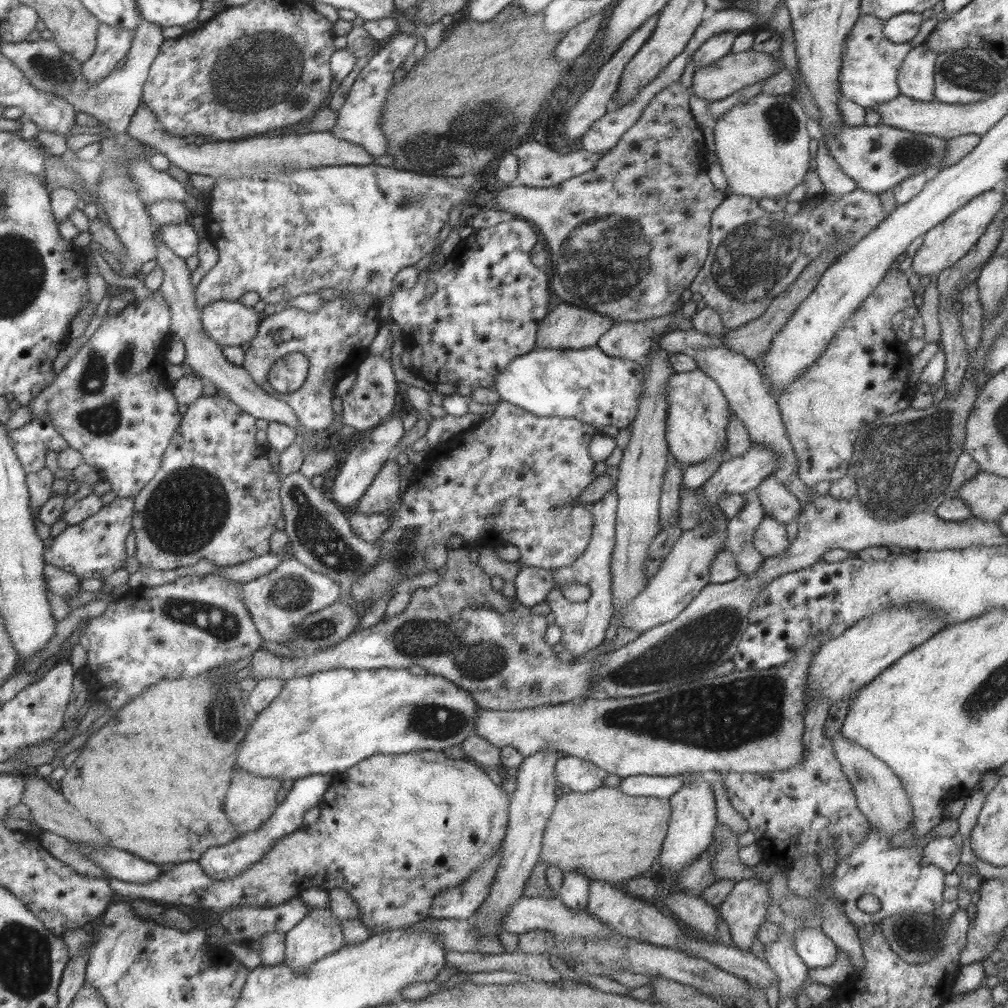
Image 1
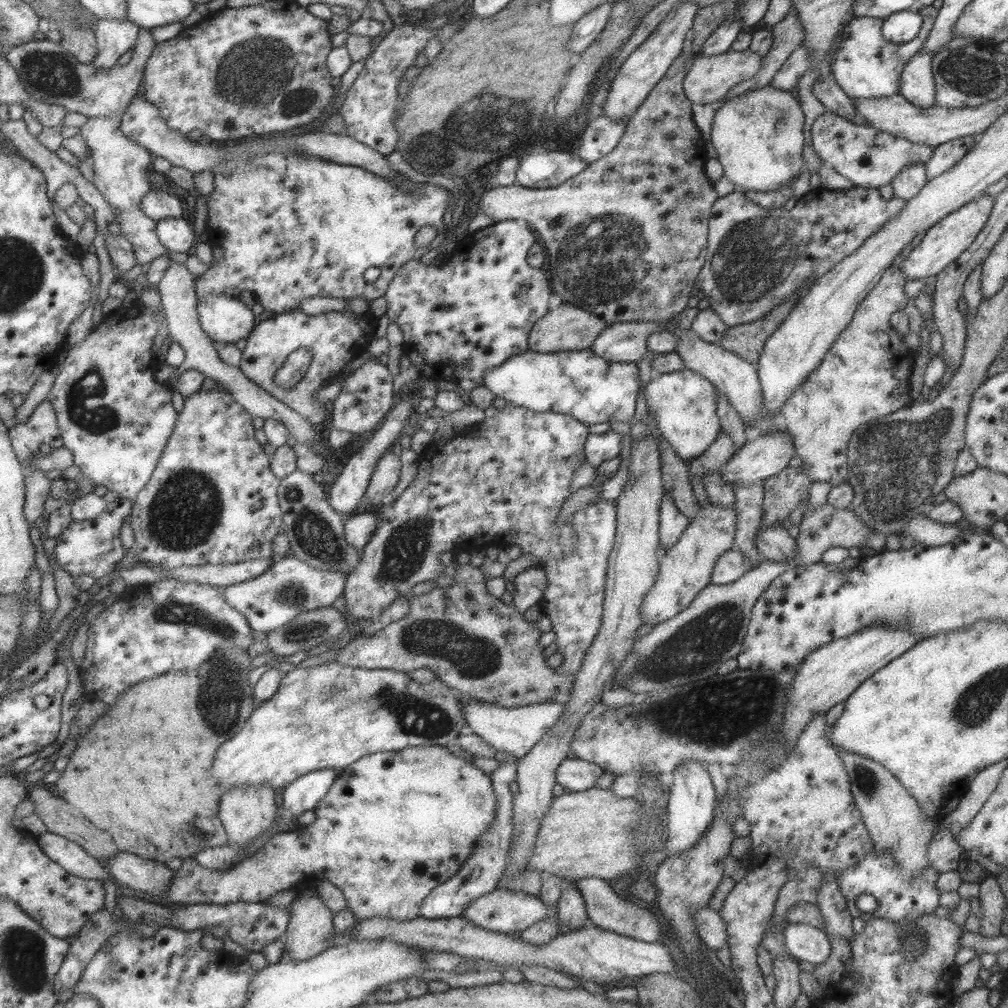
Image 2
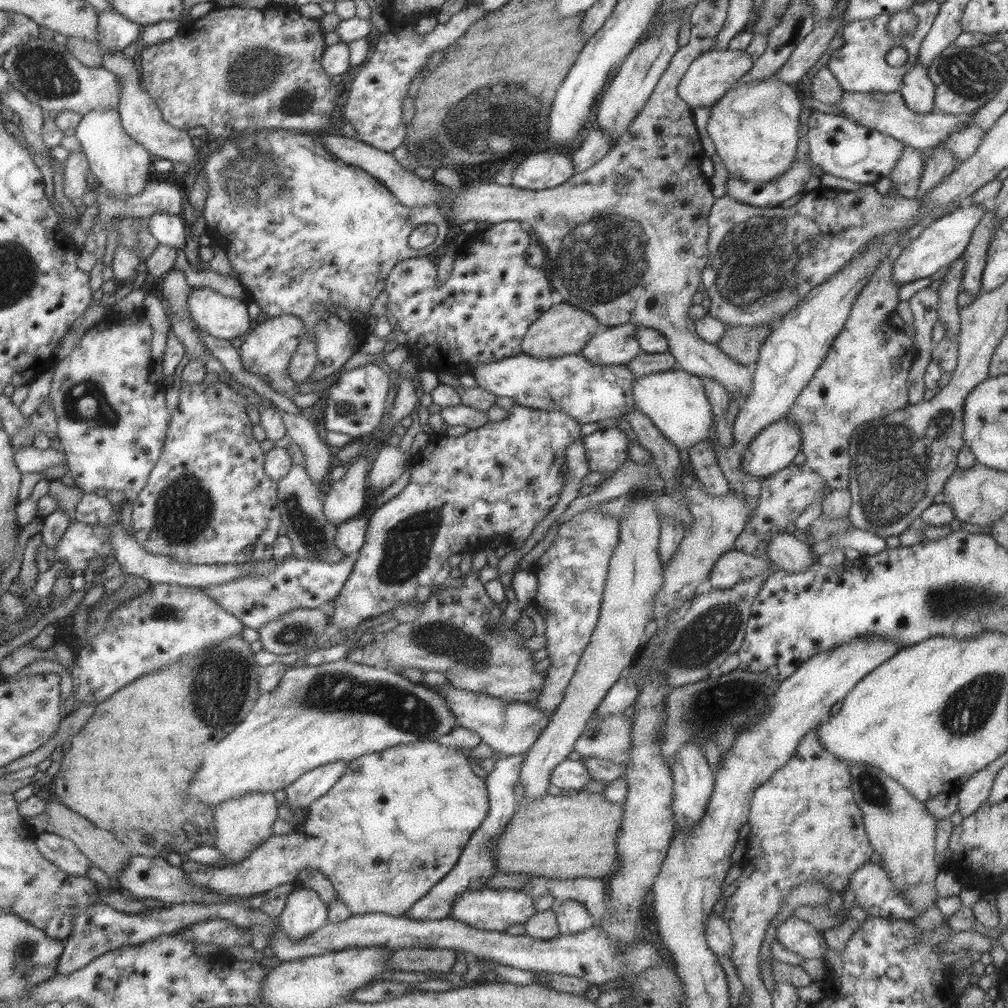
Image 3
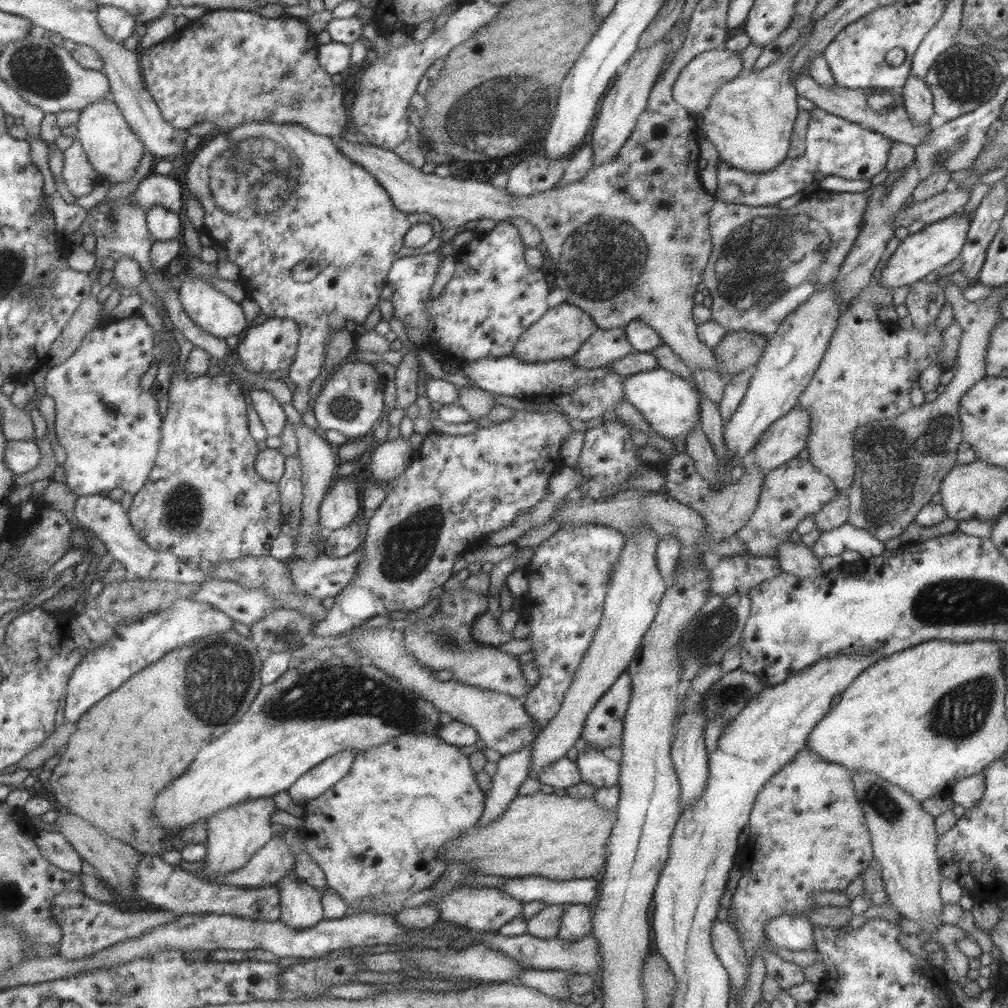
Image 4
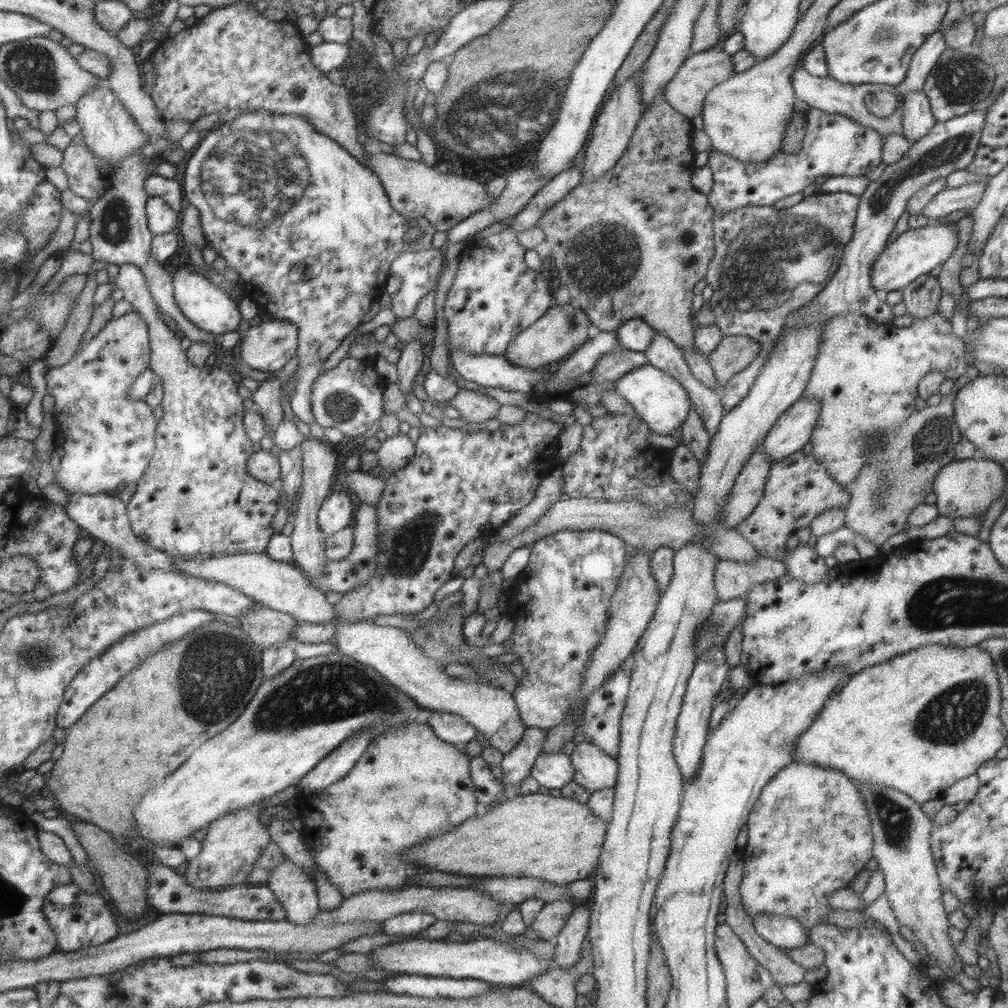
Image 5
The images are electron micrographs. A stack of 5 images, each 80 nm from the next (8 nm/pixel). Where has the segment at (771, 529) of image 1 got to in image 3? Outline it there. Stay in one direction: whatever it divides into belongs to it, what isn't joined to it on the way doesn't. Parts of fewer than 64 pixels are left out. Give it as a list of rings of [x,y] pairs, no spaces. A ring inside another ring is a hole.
[[[786,532],[771,537],[763,557],[769,559],[777,568],[789,572],[805,572],[816,564],[810,548]]]

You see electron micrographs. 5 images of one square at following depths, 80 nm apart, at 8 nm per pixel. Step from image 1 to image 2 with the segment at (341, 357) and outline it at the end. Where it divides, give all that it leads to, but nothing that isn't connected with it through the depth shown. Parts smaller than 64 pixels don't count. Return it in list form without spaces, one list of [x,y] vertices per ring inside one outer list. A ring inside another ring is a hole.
[[[298,308],[276,314],[266,320],[258,320],[245,338],[246,345],[241,348],[242,358],[238,370],[256,386],[303,416],[311,426],[319,428],[325,420],[325,403],[314,401],[316,393],[329,385],[329,380],[343,372],[342,369],[347,363],[365,353],[365,348],[374,336],[377,318],[364,311],[361,311],[361,315],[354,315],[354,312],[350,309],[345,313],[327,311],[307,315]],[[297,349],[307,350],[311,354],[311,363],[299,383],[293,388],[283,390],[274,384],[273,376],[283,365],[287,355]]]

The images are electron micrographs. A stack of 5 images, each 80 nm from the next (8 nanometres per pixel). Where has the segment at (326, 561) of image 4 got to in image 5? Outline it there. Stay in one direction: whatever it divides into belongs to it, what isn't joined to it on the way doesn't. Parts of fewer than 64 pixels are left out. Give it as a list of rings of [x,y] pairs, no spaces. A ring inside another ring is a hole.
[[[355,500],[356,507],[353,513],[353,538],[352,547],[350,553],[341,560],[328,560],[326,564],[326,574],[320,576],[320,578],[312,578],[312,576],[306,576],[310,583],[317,587],[323,594],[327,591],[341,593],[342,595],[362,584],[366,584],[368,580],[376,572],[376,556],[378,555],[378,520],[376,506],[369,506],[369,504],[363,504],[359,500]]]

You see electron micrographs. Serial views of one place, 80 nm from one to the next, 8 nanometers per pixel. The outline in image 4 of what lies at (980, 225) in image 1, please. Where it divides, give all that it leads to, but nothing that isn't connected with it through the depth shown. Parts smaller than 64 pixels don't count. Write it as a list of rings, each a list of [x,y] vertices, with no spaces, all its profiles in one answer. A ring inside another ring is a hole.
[[[961,212],[954,213],[947,218],[924,225],[917,232],[907,233],[884,262],[884,266],[880,267],[880,284],[892,290],[899,286],[908,286],[916,280],[921,280],[932,270],[939,270],[954,258],[959,257],[959,251],[965,242],[971,217],[972,213],[969,215],[964,215]]]

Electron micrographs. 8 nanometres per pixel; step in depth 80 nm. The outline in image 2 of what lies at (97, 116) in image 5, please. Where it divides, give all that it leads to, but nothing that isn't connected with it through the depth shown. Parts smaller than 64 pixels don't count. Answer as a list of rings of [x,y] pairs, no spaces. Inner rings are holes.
[[[88,117],[78,127],[78,133],[91,153],[91,168],[94,172],[93,186],[110,205],[118,210],[114,221],[121,225],[120,234],[132,244],[136,264],[150,263],[159,255],[168,253],[169,251],[159,242],[155,234],[156,222],[147,218],[139,209],[140,198],[152,189],[149,187],[146,172],[148,172],[147,168],[153,156],[142,146],[125,138],[119,128],[119,121],[109,117]]]

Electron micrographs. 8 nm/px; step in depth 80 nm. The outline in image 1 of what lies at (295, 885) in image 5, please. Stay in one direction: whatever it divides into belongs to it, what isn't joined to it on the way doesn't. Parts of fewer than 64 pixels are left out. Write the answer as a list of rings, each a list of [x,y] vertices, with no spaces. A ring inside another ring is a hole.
[[[311,906],[303,918],[284,933],[284,964],[295,974],[301,974],[307,970],[307,966],[342,946],[342,934],[336,916],[326,908]]]

